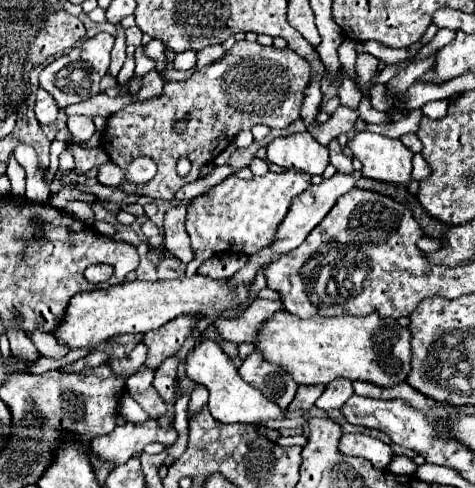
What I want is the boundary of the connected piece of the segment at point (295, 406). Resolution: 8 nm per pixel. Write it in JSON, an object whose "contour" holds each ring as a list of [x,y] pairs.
{"contour":[[[298,386],[296,398],[290,402],[288,410],[310,410],[314,406],[314,402],[320,398],[320,394],[324,392],[326,386]]]}

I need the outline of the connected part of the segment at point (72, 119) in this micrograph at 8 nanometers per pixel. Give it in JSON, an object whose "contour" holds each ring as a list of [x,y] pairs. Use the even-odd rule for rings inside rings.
{"contour":[[[68,116],[66,124],[72,134],[74,144],[82,144],[84,140],[88,140],[96,132],[96,126],[94,126],[92,118],[88,118],[88,116]]]}

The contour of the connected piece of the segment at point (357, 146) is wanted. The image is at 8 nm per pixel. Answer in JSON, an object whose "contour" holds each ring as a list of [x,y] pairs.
{"contour":[[[366,130],[348,140],[348,148],[362,162],[366,178],[408,186],[414,154],[400,140]]]}

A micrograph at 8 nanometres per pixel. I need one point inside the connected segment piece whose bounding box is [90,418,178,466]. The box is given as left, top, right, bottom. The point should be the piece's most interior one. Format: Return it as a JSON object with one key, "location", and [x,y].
{"location":[123,442]}

